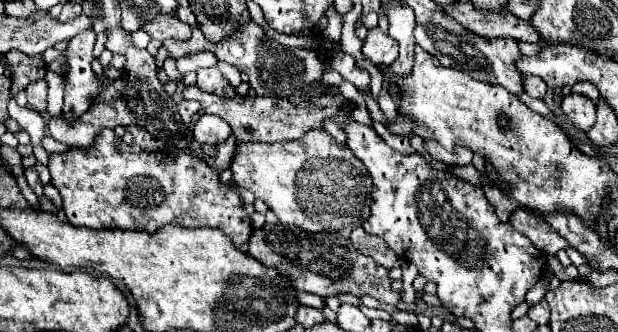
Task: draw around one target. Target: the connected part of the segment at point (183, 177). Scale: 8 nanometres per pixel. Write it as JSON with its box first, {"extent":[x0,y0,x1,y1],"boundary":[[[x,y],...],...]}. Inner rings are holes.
{"extent":[48,129,252,247],"boundary":[[[106,129],[102,137],[98,137],[98,145],[94,149],[72,149],[70,153],[50,155],[48,163],[52,183],[62,195],[62,209],[68,221],[74,227],[94,227],[94,229],[132,229],[156,233],[168,223],[178,223],[186,229],[212,227],[232,237],[236,247],[244,245],[252,233],[252,223],[246,211],[242,209],[240,195],[218,181],[218,173],[210,169],[202,159],[190,155],[166,155],[166,153],[148,153],[138,145],[130,145],[126,149],[118,149],[114,131]]]}

